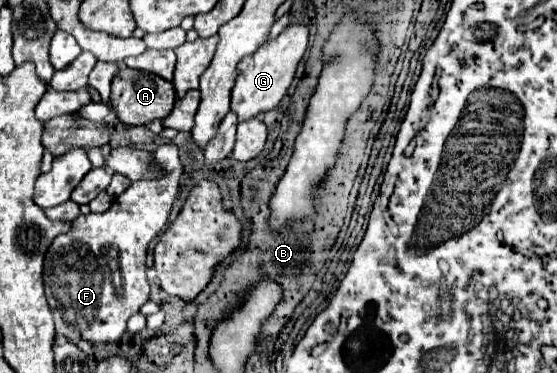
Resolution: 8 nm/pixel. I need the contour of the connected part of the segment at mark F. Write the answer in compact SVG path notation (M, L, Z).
M160 145L154 157L156 163L168 171L166 177L132 183L120 197L114 199L106 213L80 215L68 233L58 235L52 241L46 253L44 289L54 313L56 333L70 337L74 343L120 341L126 331L128 317L148 301L148 243L166 225L182 175L176 145Z

